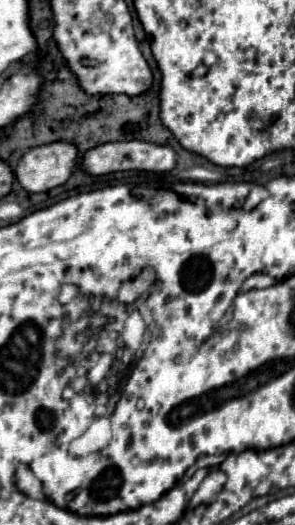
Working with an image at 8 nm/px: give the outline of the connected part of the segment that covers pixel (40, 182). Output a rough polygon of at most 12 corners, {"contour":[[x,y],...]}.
{"contour":[[50,143],[30,149],[16,167],[28,193],[68,181],[76,147]]}

